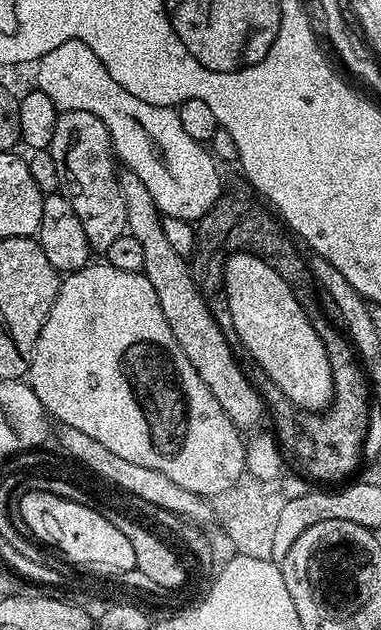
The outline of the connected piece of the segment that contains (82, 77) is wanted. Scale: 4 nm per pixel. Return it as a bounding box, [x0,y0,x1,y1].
[40,39,221,221]

